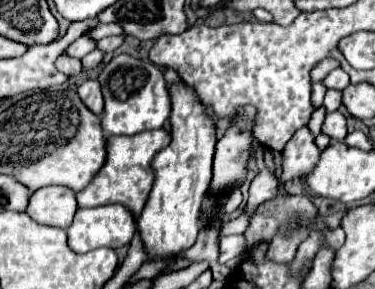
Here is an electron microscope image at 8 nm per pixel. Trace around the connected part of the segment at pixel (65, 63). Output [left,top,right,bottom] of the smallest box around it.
[56,55,82,77]

